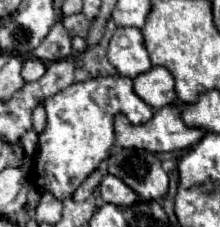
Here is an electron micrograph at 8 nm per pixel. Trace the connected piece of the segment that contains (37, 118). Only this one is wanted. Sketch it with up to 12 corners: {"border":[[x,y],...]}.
{"border":[[44,104],[32,112],[32,130],[42,132],[46,124]]}

